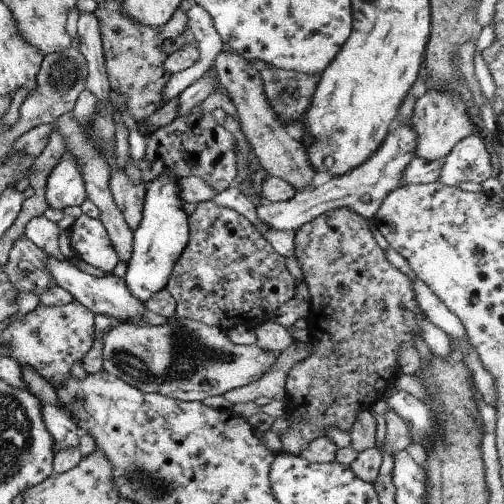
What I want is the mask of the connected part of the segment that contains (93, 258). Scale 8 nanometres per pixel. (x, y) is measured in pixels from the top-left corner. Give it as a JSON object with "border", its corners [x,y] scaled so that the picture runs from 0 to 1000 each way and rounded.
{"border":[[[167,423],[149,437],[135,462],[143,496],[155,512],[210,544],[222,542],[234,524],[236,508],[198,435]]]}

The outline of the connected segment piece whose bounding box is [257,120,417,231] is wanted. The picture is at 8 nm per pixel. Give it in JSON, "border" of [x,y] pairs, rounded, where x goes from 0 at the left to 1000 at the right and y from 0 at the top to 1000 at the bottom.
{"border":[[[815,238],[813,244],[784,244],[762,282],[712,331],[665,349],[637,369],[591,377],[575,397],[554,403],[526,401],[510,411],[510,427],[536,452],[558,458],[587,458],[631,427],[679,411],[692,413],[738,438],[762,395],[782,375],[802,367],[800,345],[810,323],[823,312],[825,292],[827,262]]]}

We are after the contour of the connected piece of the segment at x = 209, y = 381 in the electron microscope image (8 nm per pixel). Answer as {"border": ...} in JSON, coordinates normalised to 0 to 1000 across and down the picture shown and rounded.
{"border":[[[353,627],[333,633],[321,647],[240,639],[204,671],[204,718],[218,742],[282,778],[313,780],[355,796],[401,796],[413,786],[442,784],[454,774],[500,762],[540,730],[552,704],[508,681],[462,683],[452,671],[450,655]]]}

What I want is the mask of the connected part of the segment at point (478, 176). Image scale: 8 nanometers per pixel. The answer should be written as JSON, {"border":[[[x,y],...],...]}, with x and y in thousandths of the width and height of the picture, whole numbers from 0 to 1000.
{"border":[[[937,264],[909,282],[881,313],[871,357],[909,373],[915,361],[956,365],[984,345],[972,313],[962,264]]]}

